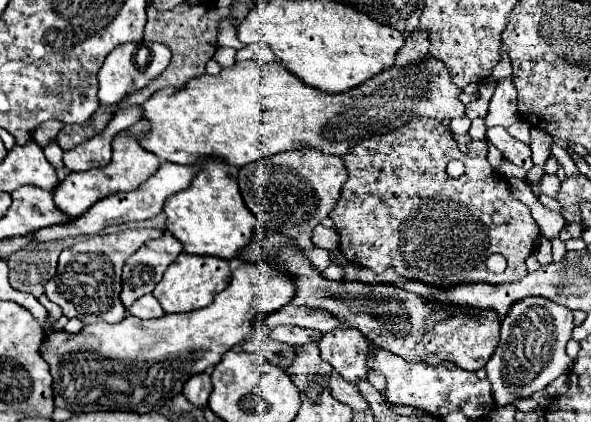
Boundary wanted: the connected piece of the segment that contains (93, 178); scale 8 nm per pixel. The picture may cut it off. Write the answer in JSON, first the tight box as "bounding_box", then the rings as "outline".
{"bounding_box":[53,119,161,219],"outline":[[[139,119],[139,121],[135,121],[131,127],[127,127],[125,131],[121,131],[113,139],[113,159],[111,159],[109,165],[99,167],[99,169],[89,169],[85,173],[69,173],[63,181],[59,181],[59,185],[53,189],[53,201],[55,201],[57,209],[73,219],[73,217],[85,213],[99,199],[103,199],[111,193],[117,193],[117,191],[137,189],[143,181],[147,181],[161,165],[157,155],[149,153],[147,149],[141,149],[138,138],[148,131],[149,122],[147,120]]]}

